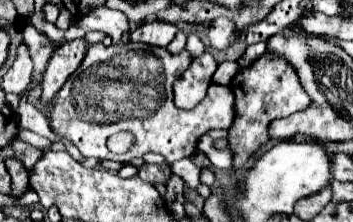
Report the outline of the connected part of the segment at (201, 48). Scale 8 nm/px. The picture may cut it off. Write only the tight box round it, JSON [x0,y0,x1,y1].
[185,33,205,59]

